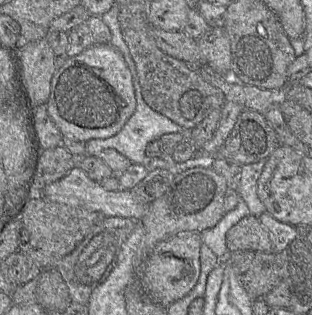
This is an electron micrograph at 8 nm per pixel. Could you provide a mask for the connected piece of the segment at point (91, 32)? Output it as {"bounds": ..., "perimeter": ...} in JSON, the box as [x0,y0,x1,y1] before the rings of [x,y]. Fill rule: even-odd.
{"bounds":[66,16,111,57],"perimeter":[[[90,16],[69,32],[69,46],[66,56],[73,57],[97,44],[110,43],[111,31],[101,16]]]}

